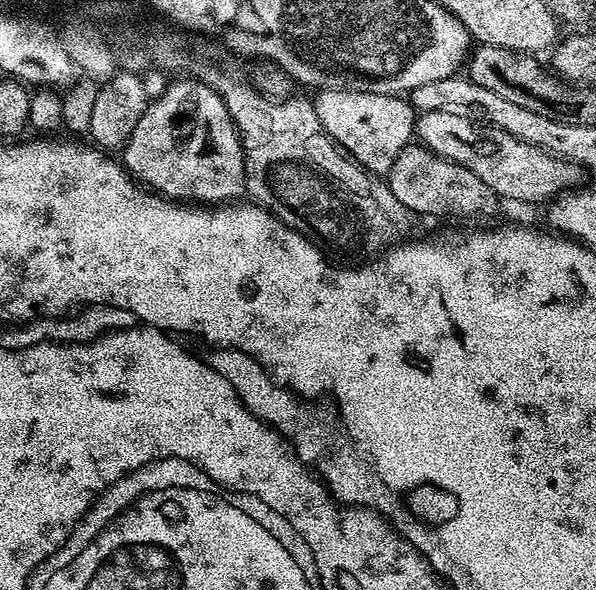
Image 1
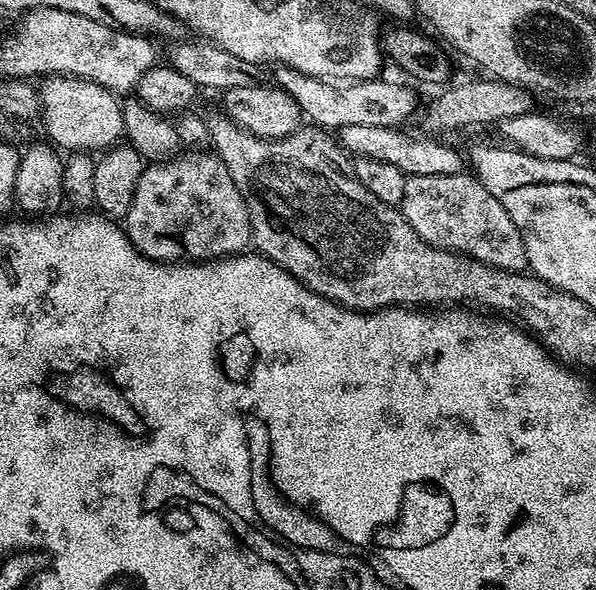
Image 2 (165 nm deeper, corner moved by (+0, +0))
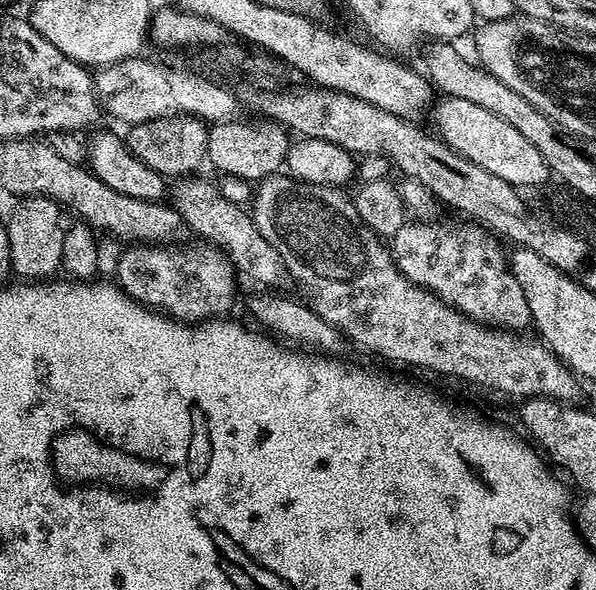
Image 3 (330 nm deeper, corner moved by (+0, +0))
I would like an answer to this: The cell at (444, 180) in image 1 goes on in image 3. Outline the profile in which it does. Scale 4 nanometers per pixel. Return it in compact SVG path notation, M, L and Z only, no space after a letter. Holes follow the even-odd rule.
M420 218L413 219L411 222L406 222L402 226L402 230L398 230L398 234L394 234L390 237L390 251L392 254L392 261L396 264L396 269L398 269L410 283L416 284L426 292L433 292L442 302L446 302L450 307L456 309L457 312L462 313L462 315L469 316L471 320L477 320L479 324L487 324L505 330L527 329L524 327L529 327L532 319L530 306L526 302L526 294L522 294L522 286L518 286L518 278L514 278L509 257L506 255L506 252L500 249L501 241L497 239L495 235L485 231L485 229L476 222L462 222L466 224L423 224L424 222L425 221Z

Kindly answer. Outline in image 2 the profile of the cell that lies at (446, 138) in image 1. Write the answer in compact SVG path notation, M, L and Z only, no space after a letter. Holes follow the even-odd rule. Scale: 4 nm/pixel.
M346 126L345 128L339 129L338 132L338 143L343 149L345 153L353 152L353 157L359 158L365 156L366 158L370 158L371 160L377 160L378 162L390 162L390 166L398 166L398 170L402 170L405 176L425 176L426 174L438 174L439 176L458 176L461 175L462 169L460 167L465 167L466 160L462 155L461 149L460 152L456 148L451 148L448 144L443 144L443 139L437 138L435 135L423 135L423 134L415 134L416 136L411 136L410 133L404 132L406 131L403 127L398 128L387 128L386 126Z

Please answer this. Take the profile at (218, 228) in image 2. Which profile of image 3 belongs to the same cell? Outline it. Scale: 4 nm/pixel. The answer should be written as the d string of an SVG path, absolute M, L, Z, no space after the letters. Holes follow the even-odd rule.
M128 246L123 249L115 279L126 295L181 322L203 322L229 315L236 300L238 273L227 256L208 250L205 256L175 256L164 246Z

